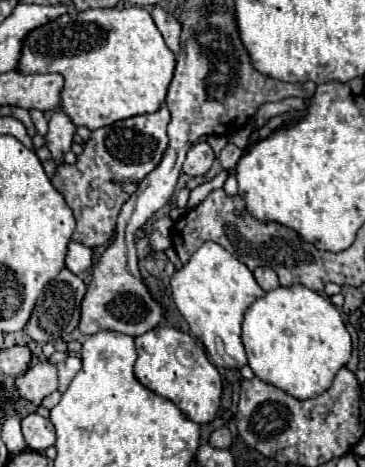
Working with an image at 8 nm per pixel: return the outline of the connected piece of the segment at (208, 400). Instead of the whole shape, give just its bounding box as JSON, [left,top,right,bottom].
[135,324,223,426]

